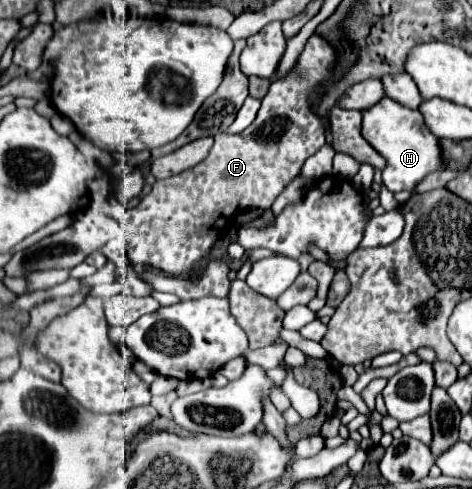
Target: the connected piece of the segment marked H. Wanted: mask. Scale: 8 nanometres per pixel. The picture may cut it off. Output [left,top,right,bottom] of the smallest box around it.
[362,97,442,191]

